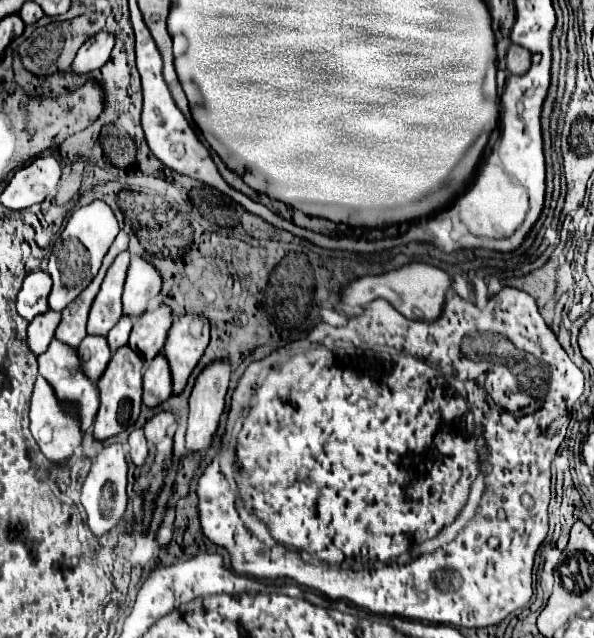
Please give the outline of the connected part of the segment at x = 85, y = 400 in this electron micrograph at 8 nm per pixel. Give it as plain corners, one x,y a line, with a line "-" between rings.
52,340
52,346
48,346
48,350
44,354
40,354
38,358
38,368
40,368
40,374
48,380
48,384
54,388
54,394
58,398
60,404
66,404
66,406
74,406
76,410
76,416
80,420
80,430
82,434
88,432
94,424
94,416
98,412
98,388
88,380
84,378
82,370
80,370
80,358
78,358
78,352
72,350
70,346
64,346
60,344
58,340

